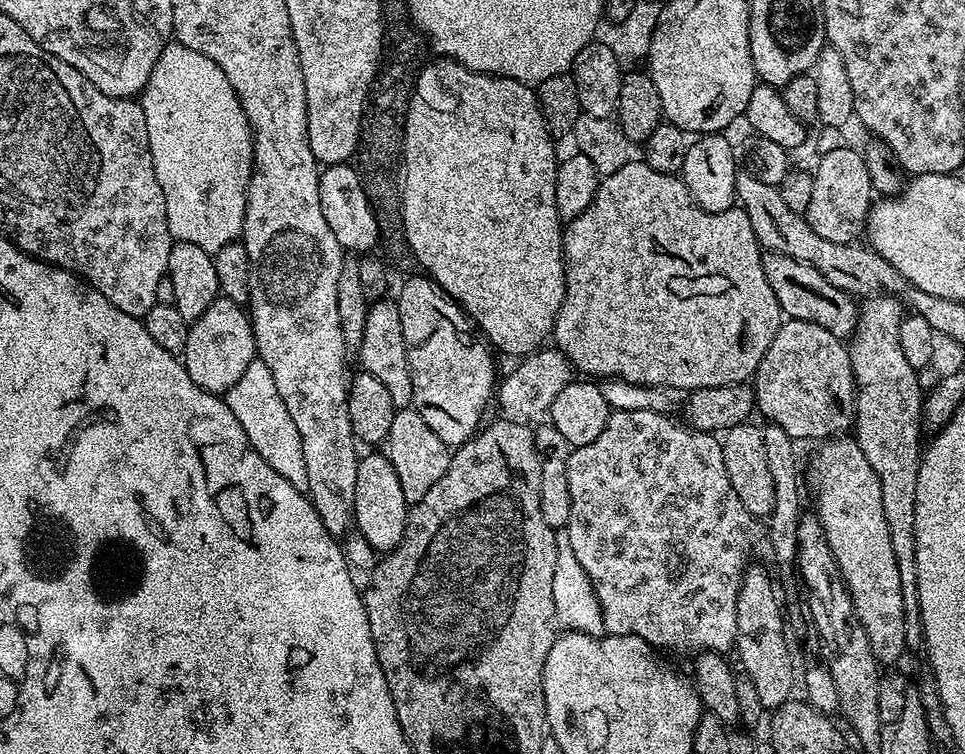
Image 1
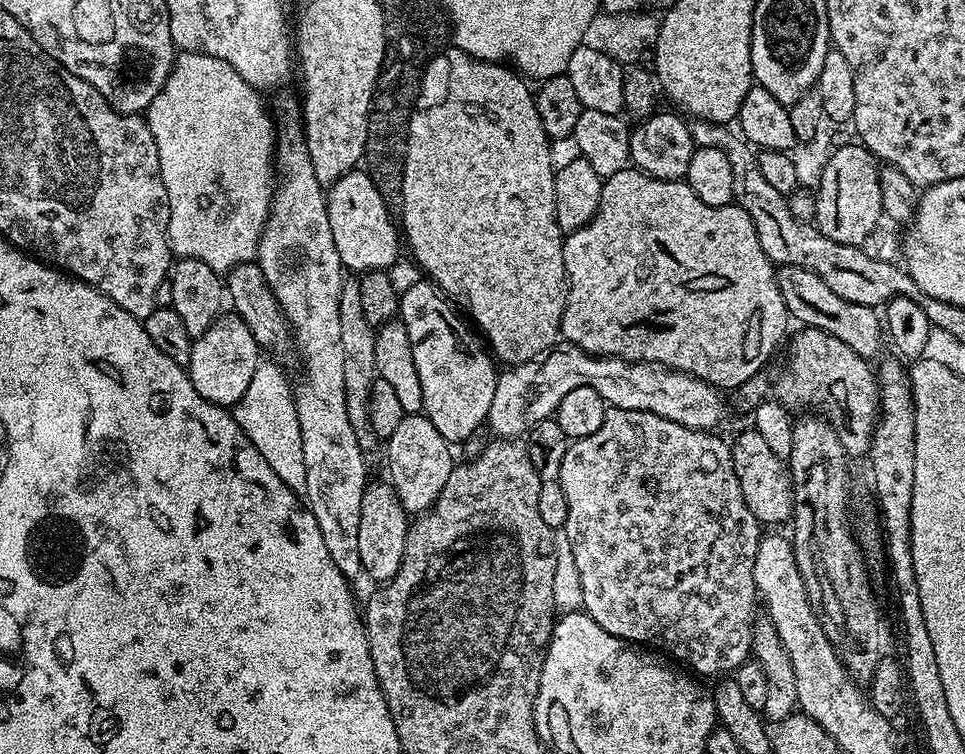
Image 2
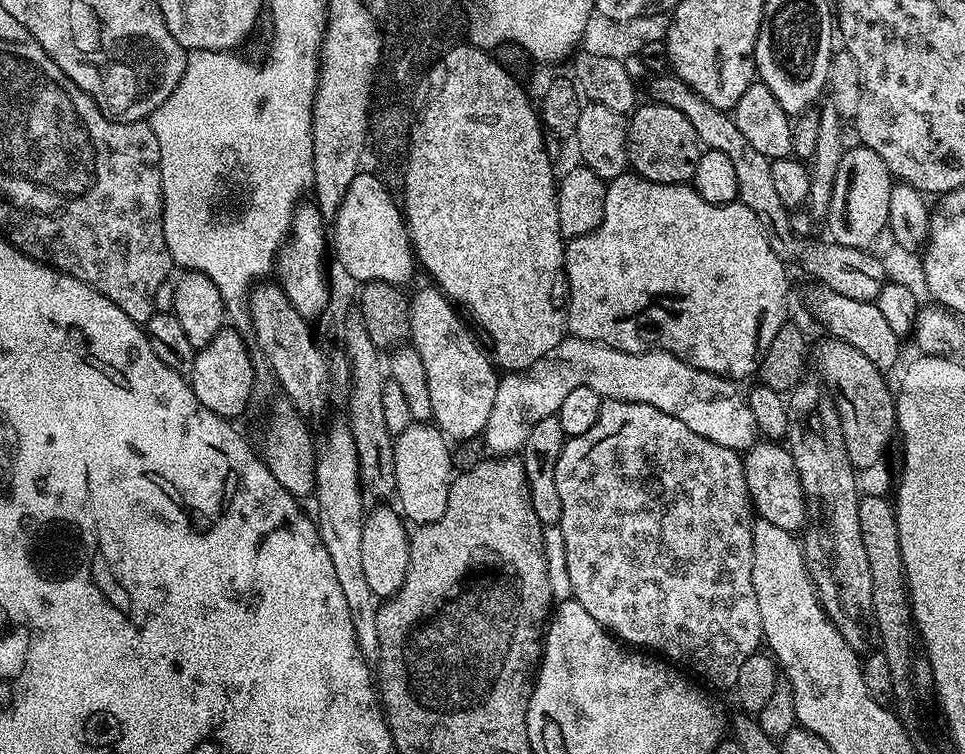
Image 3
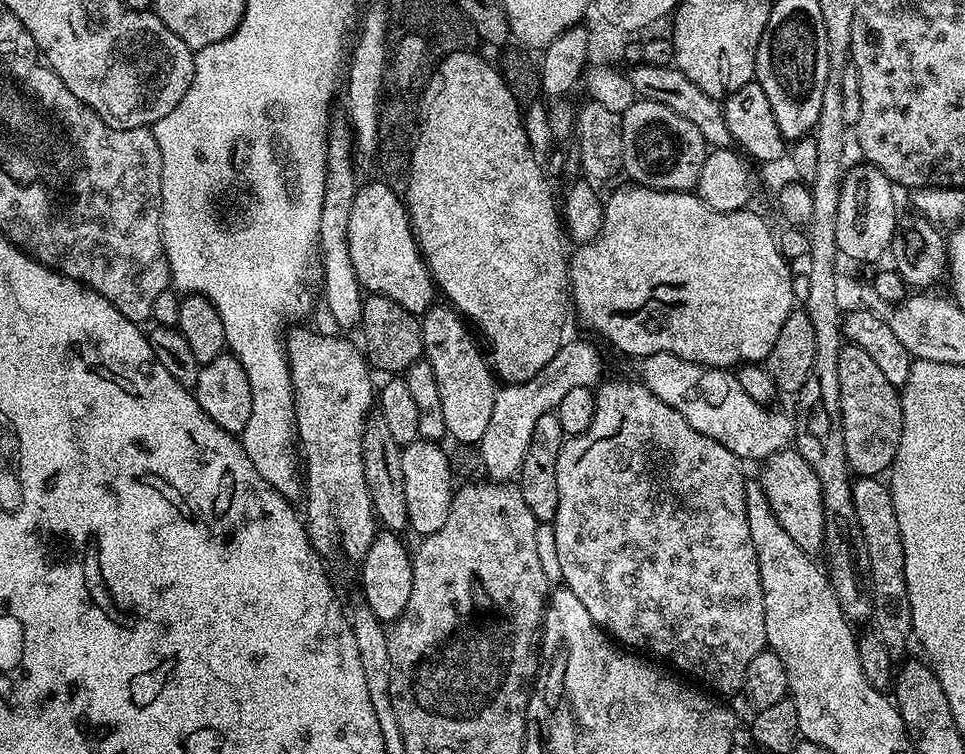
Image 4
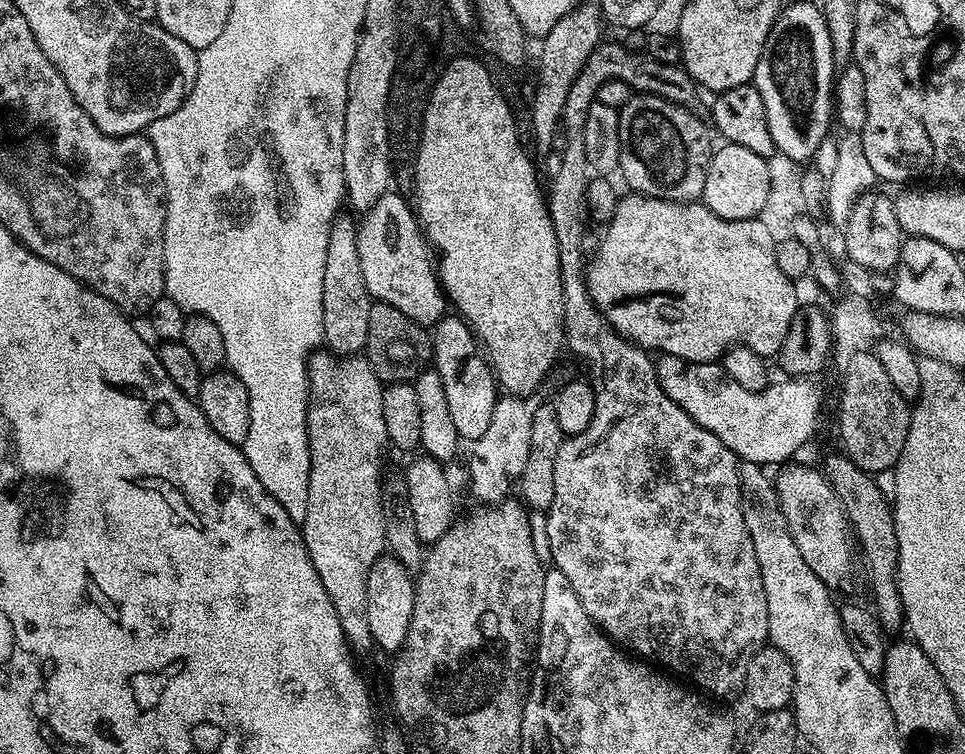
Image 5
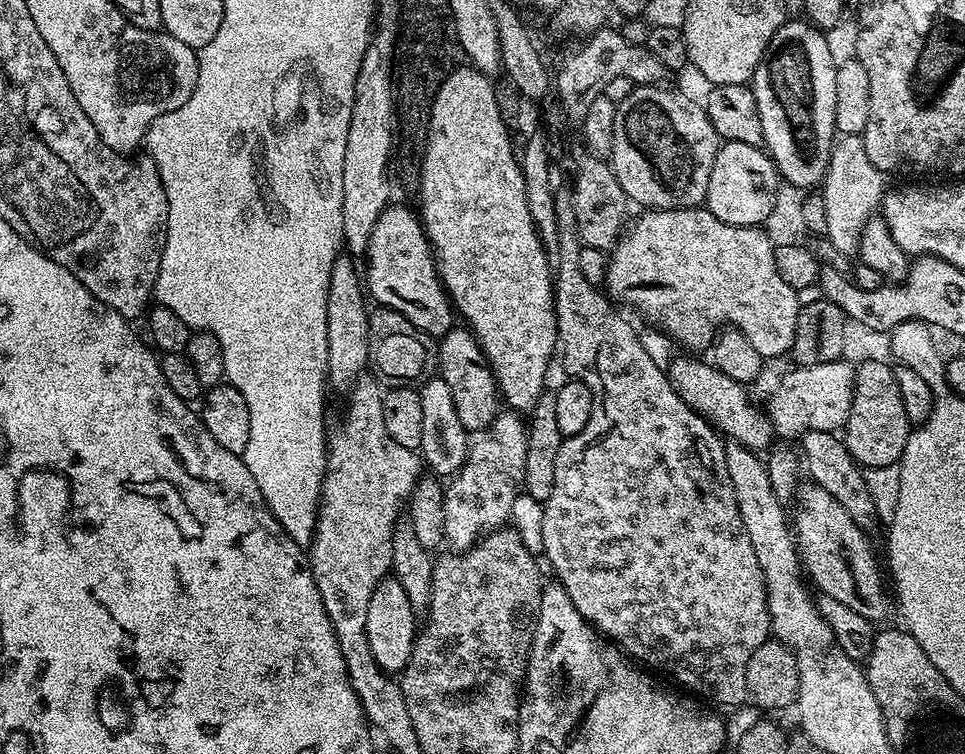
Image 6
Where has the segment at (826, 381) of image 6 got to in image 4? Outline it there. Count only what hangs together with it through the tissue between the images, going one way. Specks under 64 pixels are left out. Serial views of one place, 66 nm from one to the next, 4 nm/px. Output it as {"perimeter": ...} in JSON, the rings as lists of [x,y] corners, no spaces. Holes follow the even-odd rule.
{"perimeter":[[[655,352],[643,357],[639,364],[638,379],[647,386],[650,394],[654,394],[654,398],[662,398],[666,406],[674,406],[674,410],[678,410],[678,414],[682,414],[682,418],[686,418],[686,422],[690,422],[690,426],[698,430],[698,434],[706,434],[706,438],[722,442],[722,446],[726,446],[726,450],[739,456],[741,461],[763,462],[793,443],[796,435],[793,417],[789,413],[787,416],[784,412],[775,412],[775,407],[754,402],[754,398],[750,398],[750,394],[742,390],[742,382],[738,382],[735,371],[726,368],[707,368],[701,364],[686,362],[686,358],[678,358],[669,352]]]}

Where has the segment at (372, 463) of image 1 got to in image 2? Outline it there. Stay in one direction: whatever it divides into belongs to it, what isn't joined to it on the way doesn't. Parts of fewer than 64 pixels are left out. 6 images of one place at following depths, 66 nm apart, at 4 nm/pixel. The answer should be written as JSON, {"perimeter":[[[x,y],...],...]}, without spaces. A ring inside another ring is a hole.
{"perimeter":[[[388,482],[383,484],[369,483],[362,494],[362,518],[358,522],[358,558],[363,575],[376,582],[392,580],[402,564],[402,554],[406,550],[406,534],[410,523],[398,494]]]}

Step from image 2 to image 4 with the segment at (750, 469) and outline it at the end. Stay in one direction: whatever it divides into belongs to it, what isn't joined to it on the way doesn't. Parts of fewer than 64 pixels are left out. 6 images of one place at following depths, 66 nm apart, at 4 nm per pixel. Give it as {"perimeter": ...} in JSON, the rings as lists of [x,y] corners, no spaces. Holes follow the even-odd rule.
{"perimeter":[[[789,446],[768,457],[761,468],[764,469],[758,473],[759,482],[782,530],[786,530],[786,534],[790,534],[790,538],[794,538],[804,552],[816,554],[816,551],[821,551],[824,548],[824,499],[822,486],[810,462],[806,462],[795,447]]]}

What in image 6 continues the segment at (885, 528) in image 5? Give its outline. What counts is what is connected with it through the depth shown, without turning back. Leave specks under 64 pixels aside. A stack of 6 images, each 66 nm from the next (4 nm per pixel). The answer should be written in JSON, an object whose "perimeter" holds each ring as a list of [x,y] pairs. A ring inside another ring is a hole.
{"perimeter":[[[808,431],[801,436],[800,443],[804,470],[807,475],[810,474],[809,479],[822,486],[834,498],[838,498],[838,502],[850,514],[850,518],[854,519],[856,525],[865,530],[871,529],[870,526],[876,518],[876,504],[863,476],[863,469],[850,455],[843,439],[833,432]]]}

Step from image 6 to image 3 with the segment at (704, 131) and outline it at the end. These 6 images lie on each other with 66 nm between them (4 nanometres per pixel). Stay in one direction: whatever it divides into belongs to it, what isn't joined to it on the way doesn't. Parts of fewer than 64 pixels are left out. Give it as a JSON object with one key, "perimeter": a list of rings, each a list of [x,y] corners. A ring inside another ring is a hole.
{"perimeter":[[[644,102],[628,120],[628,162],[631,171],[650,182],[682,184],[691,181],[702,145],[694,126],[670,106]],[[644,104],[644,105],[643,105]]]}

